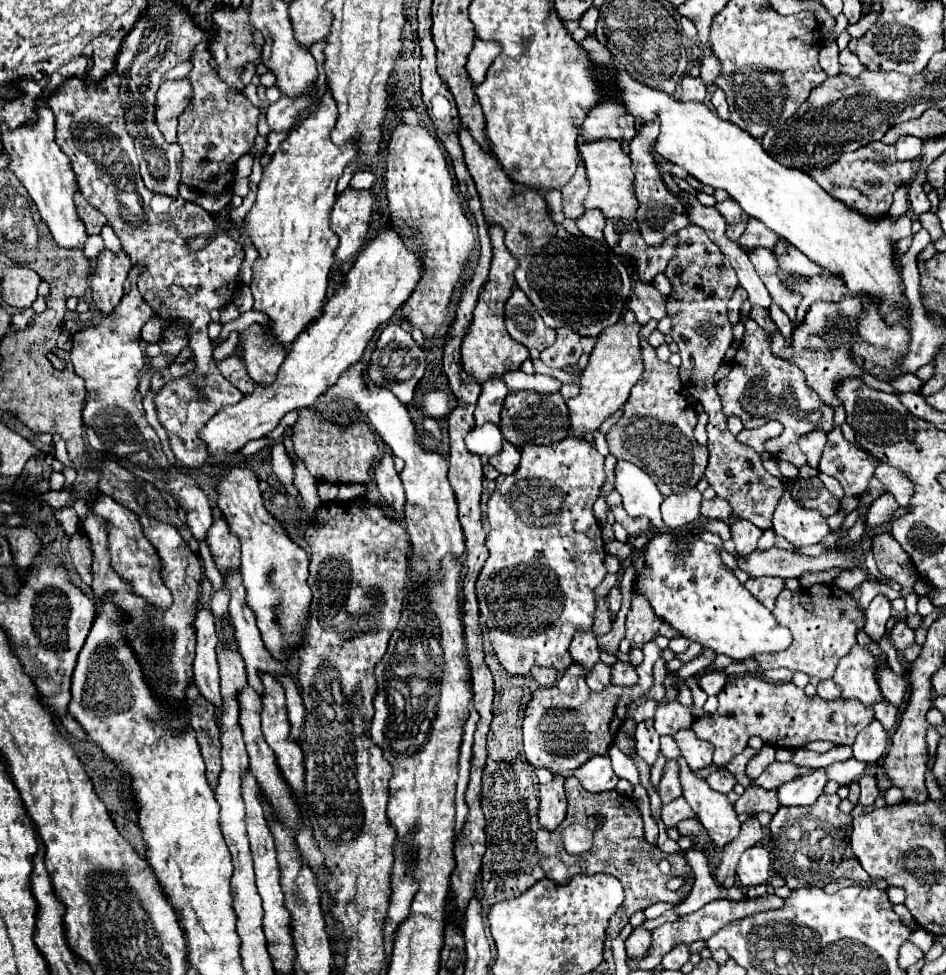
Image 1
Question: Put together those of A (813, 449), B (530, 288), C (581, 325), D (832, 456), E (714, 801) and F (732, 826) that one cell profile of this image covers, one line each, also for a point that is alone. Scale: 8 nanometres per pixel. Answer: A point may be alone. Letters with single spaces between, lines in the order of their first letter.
A
B C
D
E F

